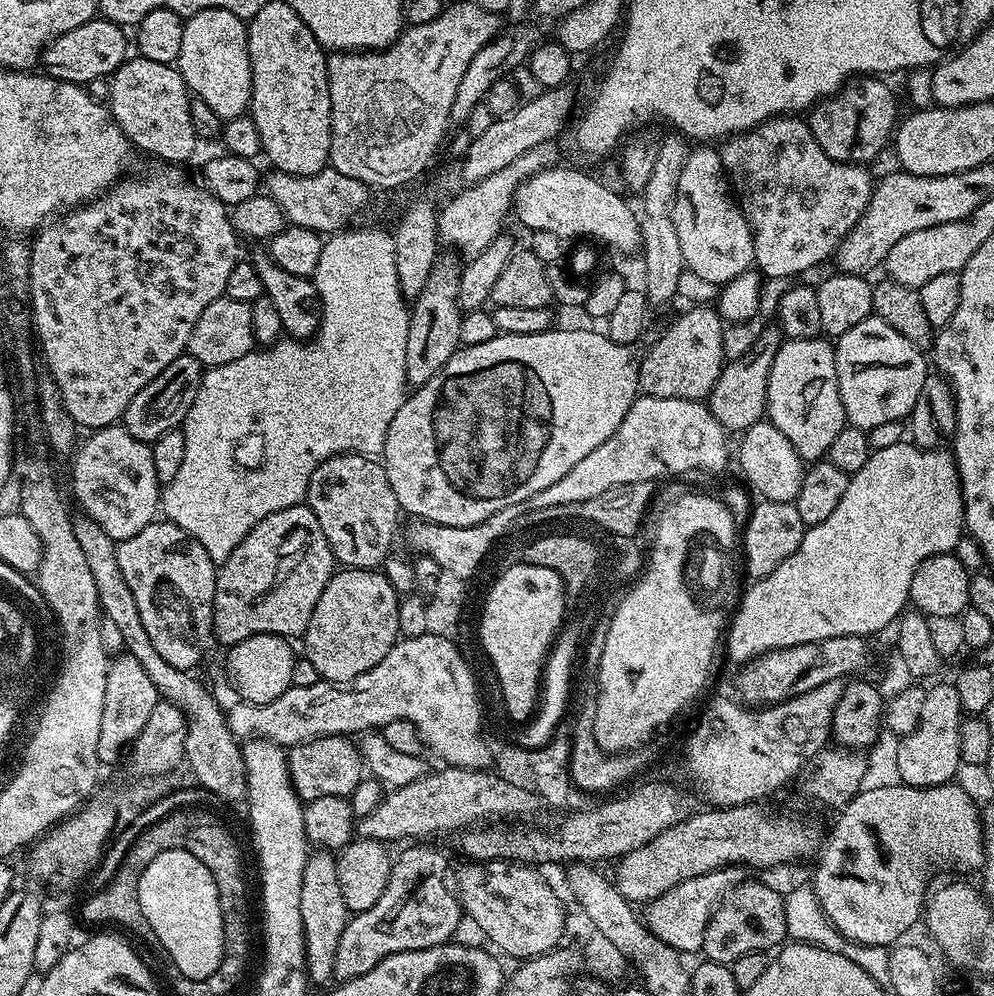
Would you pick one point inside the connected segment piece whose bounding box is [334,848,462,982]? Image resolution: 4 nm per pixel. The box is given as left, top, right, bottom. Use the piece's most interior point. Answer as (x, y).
(416, 912)

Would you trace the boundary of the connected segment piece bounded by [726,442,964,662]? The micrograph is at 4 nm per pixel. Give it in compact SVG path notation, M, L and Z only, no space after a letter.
M901 442L894 446L886 446L886 450L878 450L869 456L866 466L862 470L851 473L846 486L846 494L842 494L842 502L826 522L811 525L805 531L802 542L774 574L766 574L766 578L749 583L746 591L739 599L739 605L735 609L730 620L730 627L726 632L726 644L728 640L728 656L732 660L747 662L754 657L762 655L763 652L777 652L779 648L786 646L802 646L806 642L818 642L826 638L838 638L839 636L862 636L871 637L871 632L880 632L887 624L890 626L897 623L898 617L905 611L909 603L908 591L910 582L918 570L918 566L926 558L931 556L942 556L951 553L961 538L964 528L964 503L962 502L962 490L960 489L960 475L956 469L956 461L948 450L939 448L919 448L911 442Z

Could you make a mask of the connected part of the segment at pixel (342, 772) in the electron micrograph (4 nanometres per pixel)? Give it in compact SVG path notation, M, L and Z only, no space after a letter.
M319 736L305 744L291 745L286 759L296 795L304 802L331 796L351 797L354 786L366 776L357 741L346 736Z

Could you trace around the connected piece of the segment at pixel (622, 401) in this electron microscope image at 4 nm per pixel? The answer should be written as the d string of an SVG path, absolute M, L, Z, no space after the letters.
M553 327L542 334L518 334L506 336L497 334L490 342L482 342L478 346L464 346L430 378L422 387L415 389L405 399L404 405L394 414L394 422L390 422L390 430L386 434L386 446L382 453L382 463L386 470L386 478L390 478L390 486L394 490L394 498L398 498L401 509L408 512L420 522L441 524L442 526L474 526L490 514L498 514L498 510L506 510L506 506L514 506L534 494L538 490L546 490L553 482L558 482L562 474L567 474L576 463L582 462L590 450L598 450L618 426L622 426L622 418L626 418L626 410L636 401L640 392L640 361L642 352L636 344L615 344L603 331L591 332L588 328Z

